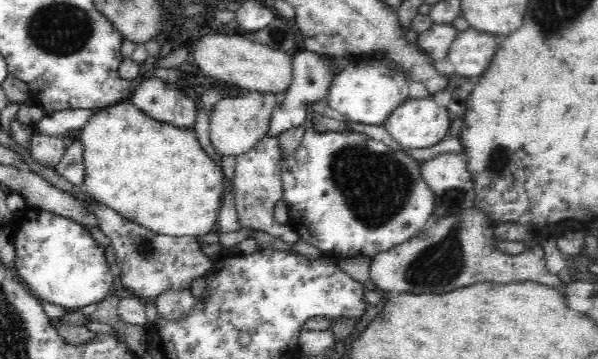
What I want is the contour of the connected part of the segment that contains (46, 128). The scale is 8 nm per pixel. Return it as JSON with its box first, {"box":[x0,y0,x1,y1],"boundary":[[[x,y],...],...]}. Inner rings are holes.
{"box":[33,109,92,137],"boundary":[[[91,109],[55,111],[50,115],[43,115],[33,129],[37,134],[61,137],[65,133],[71,134],[72,131],[83,128],[91,120],[92,115]]]}

